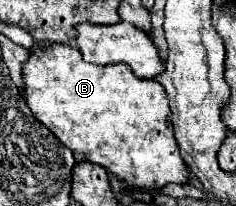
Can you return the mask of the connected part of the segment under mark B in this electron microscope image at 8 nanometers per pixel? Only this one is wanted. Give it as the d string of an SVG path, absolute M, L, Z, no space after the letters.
M67 44L33 50L23 66L23 80L25 102L33 116L67 148L85 154L89 162L143 190L159 190L171 182L187 184L191 180L173 138L171 110L159 82L137 78L125 64L87 64L81 52Z

